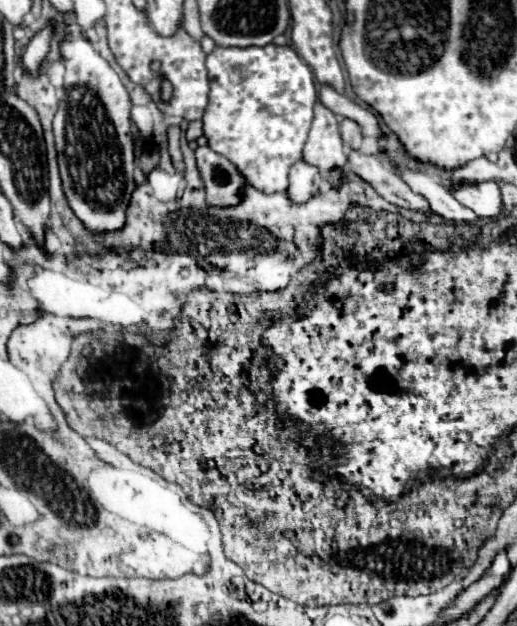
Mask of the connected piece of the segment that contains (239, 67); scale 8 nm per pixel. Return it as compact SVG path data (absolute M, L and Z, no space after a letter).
M267 44L263 48L215 48L207 56L207 70L211 92L209 106L203 114L203 134L207 136L209 146L229 158L253 188L267 194L285 192L289 168L301 158L313 120L313 106L317 102L311 68L303 64L293 48Z

